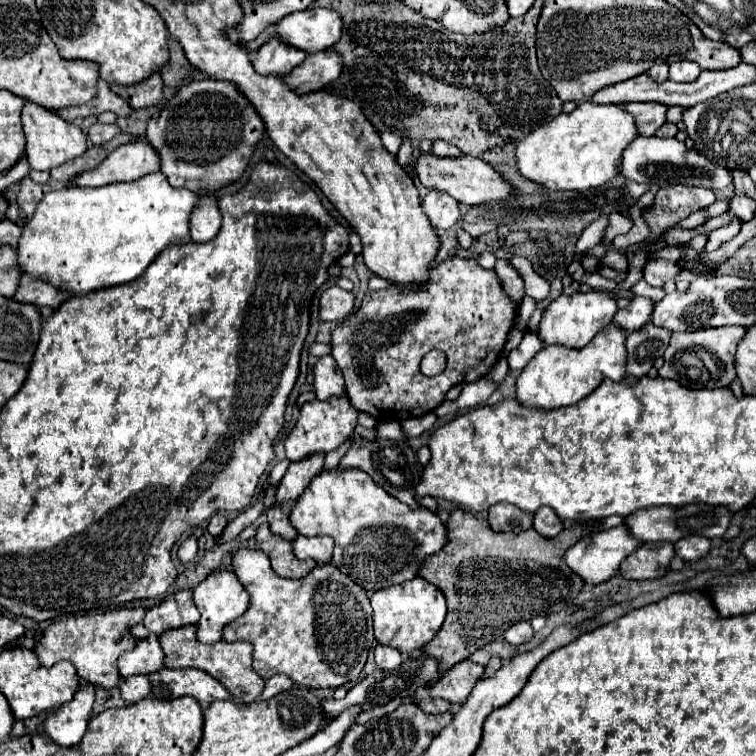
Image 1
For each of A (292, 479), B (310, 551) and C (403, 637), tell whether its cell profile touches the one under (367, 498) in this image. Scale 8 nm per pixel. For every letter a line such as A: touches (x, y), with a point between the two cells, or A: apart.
A: touches (309, 484)
B: touches (323, 535)
C: touches (397, 585)

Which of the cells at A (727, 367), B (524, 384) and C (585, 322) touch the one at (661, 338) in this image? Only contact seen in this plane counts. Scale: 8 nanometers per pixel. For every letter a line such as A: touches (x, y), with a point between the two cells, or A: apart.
A: touches (668, 344)
B: touches (626, 354)
C: apart

